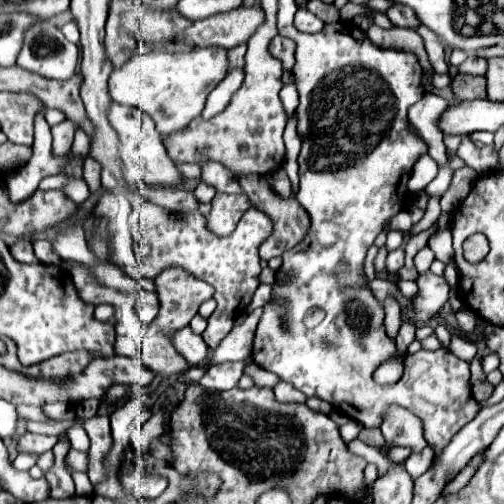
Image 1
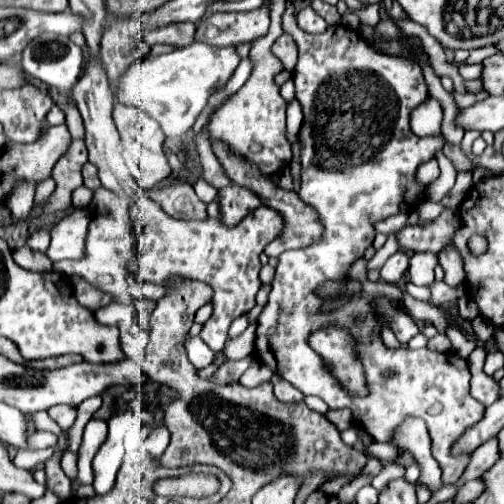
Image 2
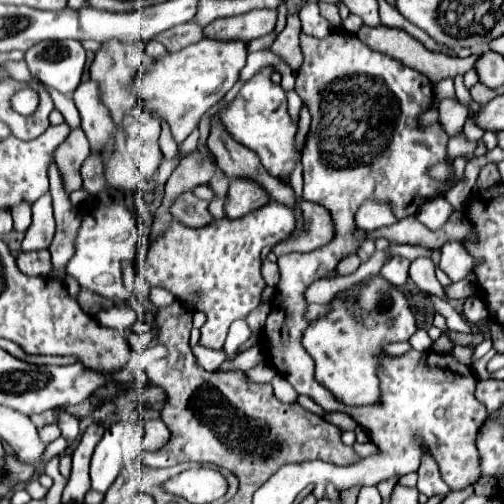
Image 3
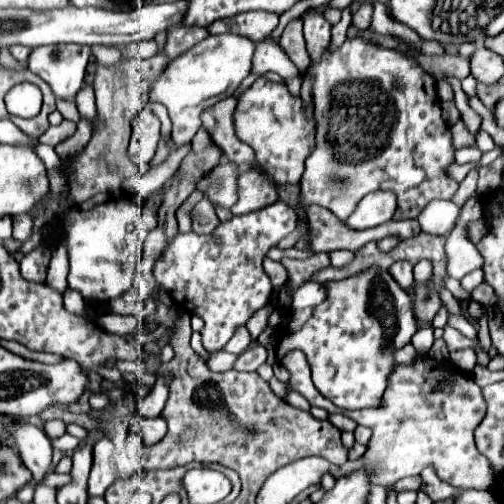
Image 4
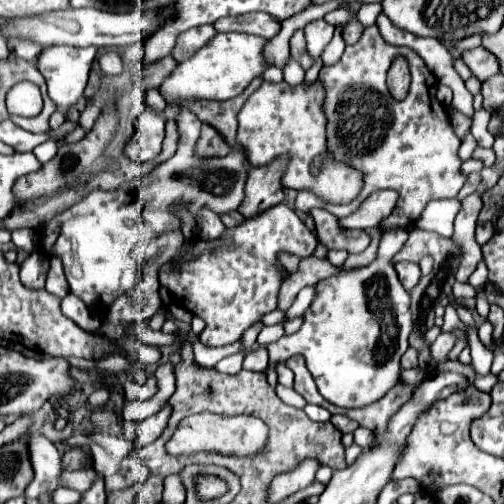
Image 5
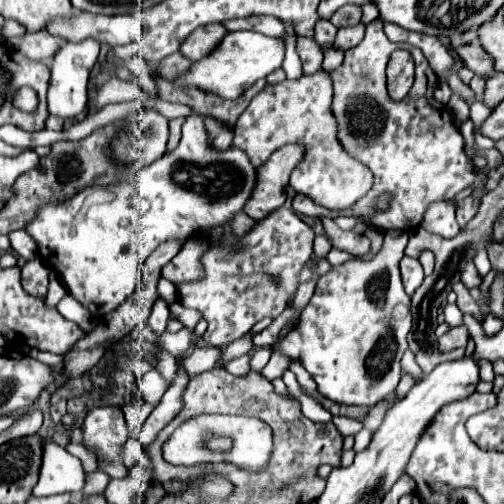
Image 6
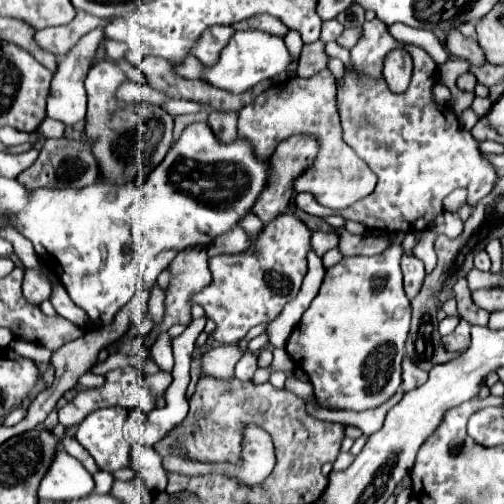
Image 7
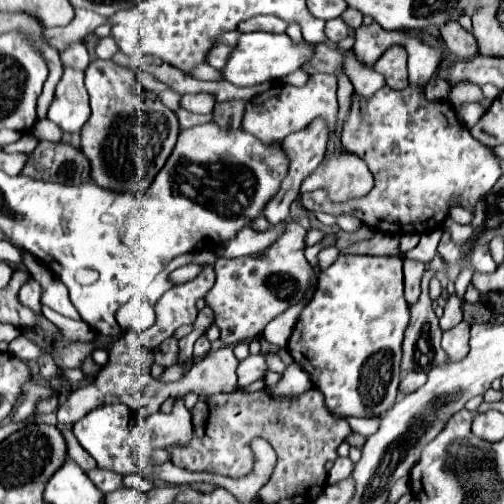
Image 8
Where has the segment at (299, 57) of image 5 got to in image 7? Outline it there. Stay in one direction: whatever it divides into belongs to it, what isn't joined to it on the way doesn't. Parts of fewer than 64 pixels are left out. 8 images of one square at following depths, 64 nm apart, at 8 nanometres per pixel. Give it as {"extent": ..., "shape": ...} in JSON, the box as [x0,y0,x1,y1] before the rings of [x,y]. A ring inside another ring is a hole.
{"extent":[298,40,328,76],"shape":[[[320,40],[304,44],[300,52],[300,66],[298,66],[298,76],[312,76],[320,70],[324,70],[328,64],[328,56],[324,52],[324,44]]]}

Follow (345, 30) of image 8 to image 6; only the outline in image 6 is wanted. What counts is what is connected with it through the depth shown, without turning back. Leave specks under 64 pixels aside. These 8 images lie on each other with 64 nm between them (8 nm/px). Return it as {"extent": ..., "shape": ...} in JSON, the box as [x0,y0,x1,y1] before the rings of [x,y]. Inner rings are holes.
{"extent":[312,20,338,46],"shape":[[[318,20],[316,26],[314,26],[314,36],[312,36],[312,40],[314,40],[318,46],[332,44],[334,38],[336,38],[336,32],[338,32],[338,28],[336,28],[332,22],[328,22],[328,20]]]}

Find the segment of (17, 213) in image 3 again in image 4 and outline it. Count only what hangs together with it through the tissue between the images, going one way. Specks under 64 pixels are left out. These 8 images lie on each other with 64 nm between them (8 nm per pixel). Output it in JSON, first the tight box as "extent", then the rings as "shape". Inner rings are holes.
{"extent":[14,214,32,242],"shape":[[[18,214],[14,216],[14,238],[24,242],[32,232],[32,216],[30,214]]]}

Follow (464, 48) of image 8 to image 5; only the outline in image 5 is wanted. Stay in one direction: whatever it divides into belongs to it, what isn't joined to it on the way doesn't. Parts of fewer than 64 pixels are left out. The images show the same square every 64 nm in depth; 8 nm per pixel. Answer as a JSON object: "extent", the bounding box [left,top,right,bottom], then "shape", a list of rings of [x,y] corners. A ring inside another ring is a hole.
{"extent":[462,50,500,82],"shape":[[[466,50],[462,52],[462,58],[480,82],[486,82],[488,78],[500,72],[498,58],[488,50]]]}

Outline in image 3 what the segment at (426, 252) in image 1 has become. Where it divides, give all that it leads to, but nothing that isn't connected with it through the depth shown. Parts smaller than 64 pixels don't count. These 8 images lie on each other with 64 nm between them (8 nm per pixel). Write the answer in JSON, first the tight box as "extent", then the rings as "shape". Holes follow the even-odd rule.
{"extent":[410,256,444,298],"shape":[[[422,256],[422,258],[412,260],[412,264],[410,264],[410,278],[422,292],[430,292],[430,294],[436,294],[438,298],[444,298],[442,284],[436,280],[434,270],[436,270],[436,264],[432,262],[432,258]]]}

